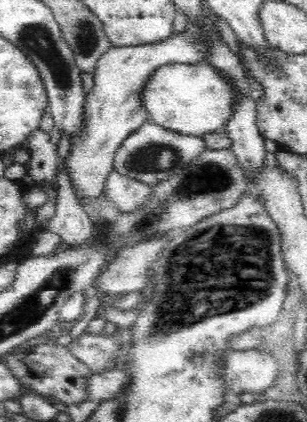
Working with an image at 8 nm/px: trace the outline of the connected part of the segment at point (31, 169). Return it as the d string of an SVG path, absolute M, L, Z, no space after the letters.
M41 128L33 131L24 147L29 149L30 161L27 163L27 175L33 178L33 186L40 187L44 181L55 189L57 179L58 147L50 141L49 133Z

